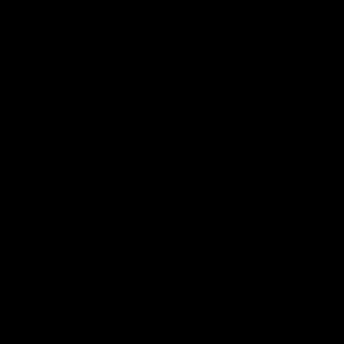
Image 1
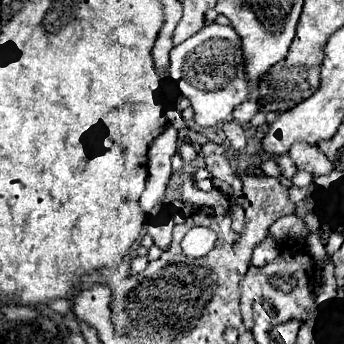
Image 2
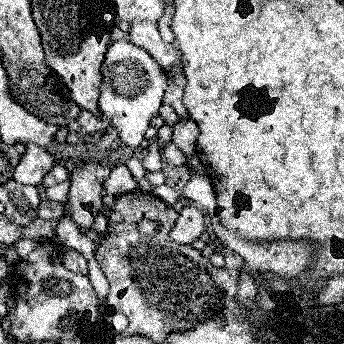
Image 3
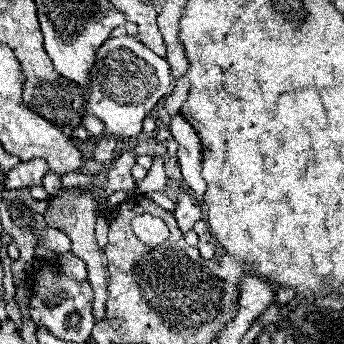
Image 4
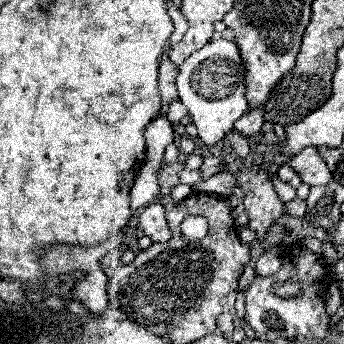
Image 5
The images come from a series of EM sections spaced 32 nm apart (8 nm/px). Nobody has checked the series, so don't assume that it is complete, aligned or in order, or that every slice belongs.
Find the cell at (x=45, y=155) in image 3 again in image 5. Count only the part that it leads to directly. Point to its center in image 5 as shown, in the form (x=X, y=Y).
(x=311, y=166)

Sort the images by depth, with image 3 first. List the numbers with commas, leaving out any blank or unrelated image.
3, 5, 2, 4

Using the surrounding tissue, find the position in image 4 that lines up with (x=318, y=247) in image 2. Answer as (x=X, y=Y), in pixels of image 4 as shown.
(x=20, y=260)

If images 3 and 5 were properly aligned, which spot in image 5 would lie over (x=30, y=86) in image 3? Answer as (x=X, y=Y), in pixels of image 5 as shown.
(x=313, y=86)

